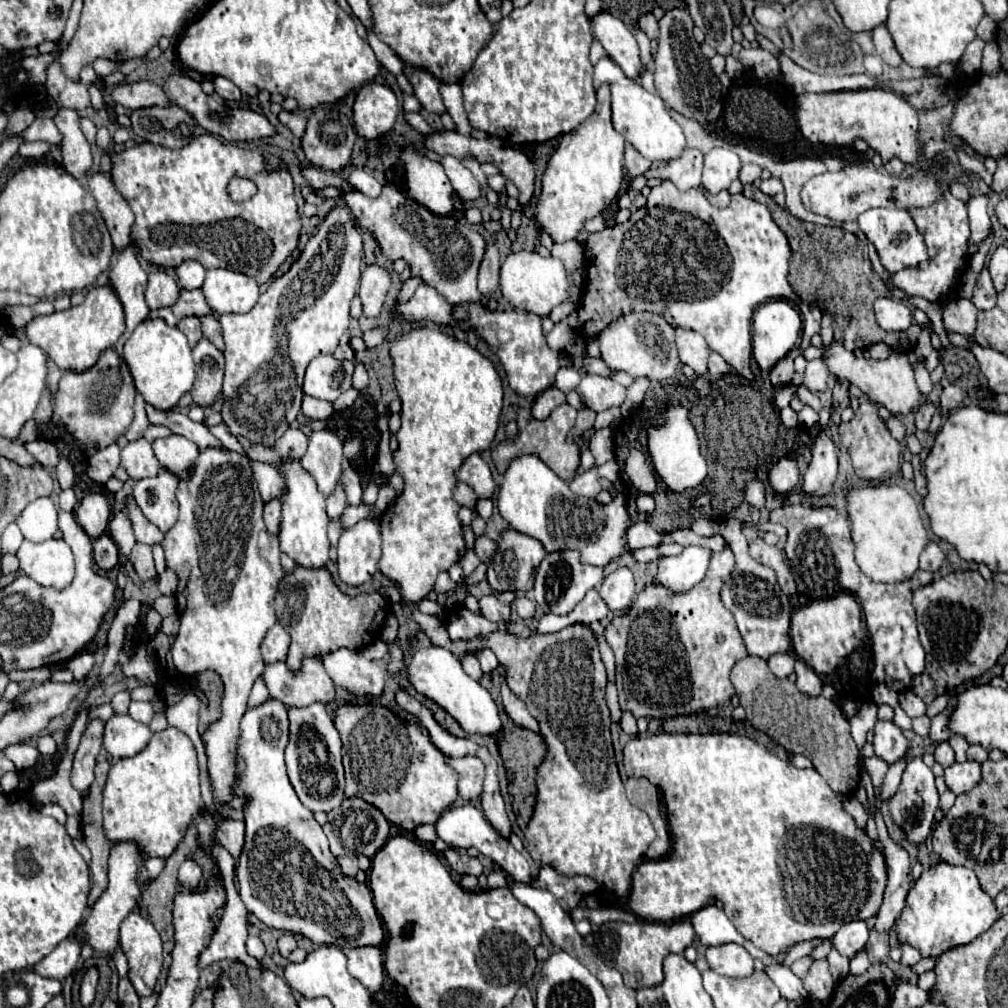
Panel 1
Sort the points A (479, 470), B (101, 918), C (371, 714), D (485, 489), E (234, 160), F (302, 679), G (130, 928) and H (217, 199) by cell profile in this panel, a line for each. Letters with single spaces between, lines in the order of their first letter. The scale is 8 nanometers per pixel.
A D
B
C
E H
F
G

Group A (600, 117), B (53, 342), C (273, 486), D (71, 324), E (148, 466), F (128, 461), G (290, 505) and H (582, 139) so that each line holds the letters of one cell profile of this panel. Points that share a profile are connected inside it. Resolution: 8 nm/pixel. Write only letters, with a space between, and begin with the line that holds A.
A H
B D
C
E F
G

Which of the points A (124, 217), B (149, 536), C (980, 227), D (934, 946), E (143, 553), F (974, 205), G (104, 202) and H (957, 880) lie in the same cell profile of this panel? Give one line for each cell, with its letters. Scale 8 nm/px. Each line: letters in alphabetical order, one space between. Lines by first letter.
A G
B
C F
D H
E

